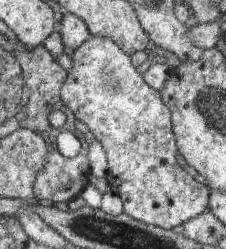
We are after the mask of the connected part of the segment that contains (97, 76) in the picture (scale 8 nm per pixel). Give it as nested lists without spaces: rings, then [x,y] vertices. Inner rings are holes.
[[[91,36],[74,51],[72,59],[62,99],[105,146],[109,154],[107,182],[121,195],[124,212],[146,225],[179,230],[187,220],[207,210],[210,189],[195,182],[177,164],[170,109],[133,66],[131,55],[114,40]]]

